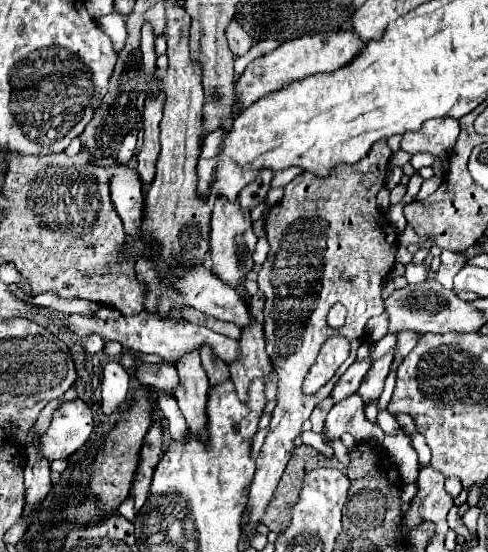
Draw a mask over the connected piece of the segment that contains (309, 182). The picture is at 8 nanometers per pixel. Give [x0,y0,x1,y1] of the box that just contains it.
[247,140,397,536]

